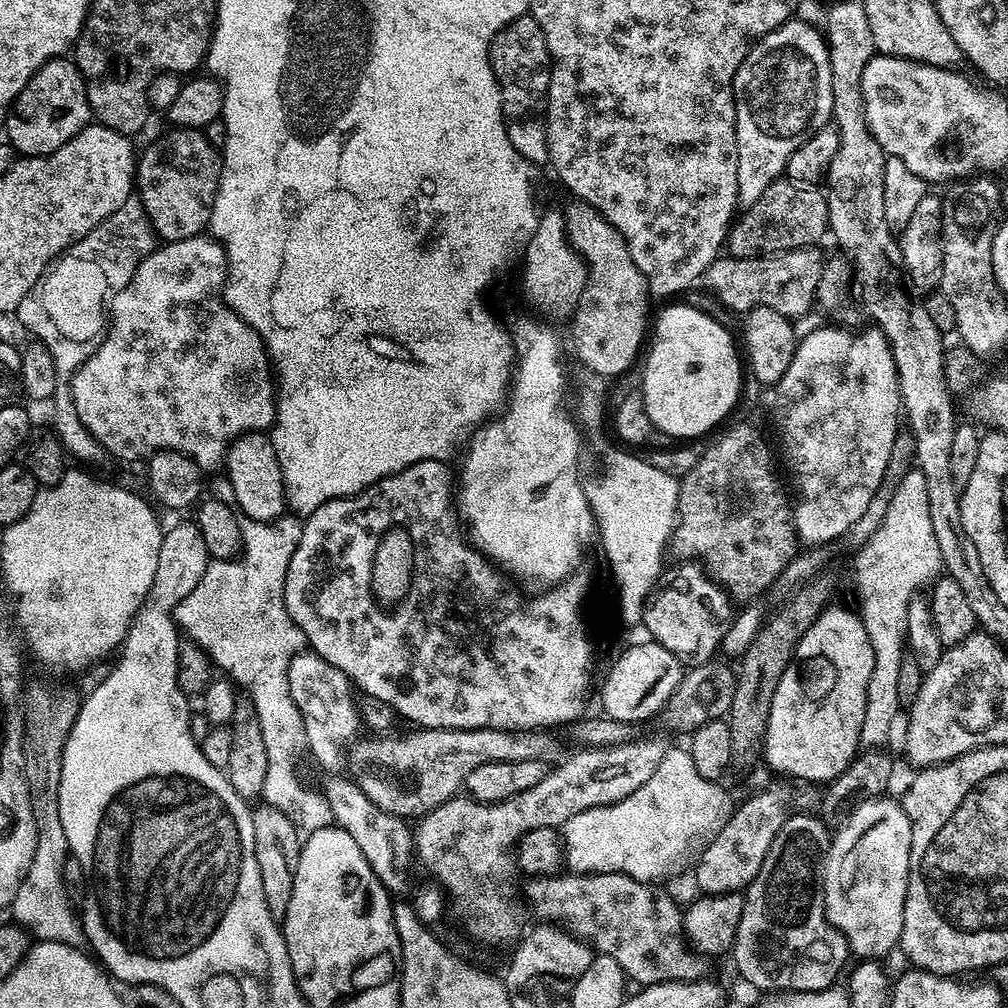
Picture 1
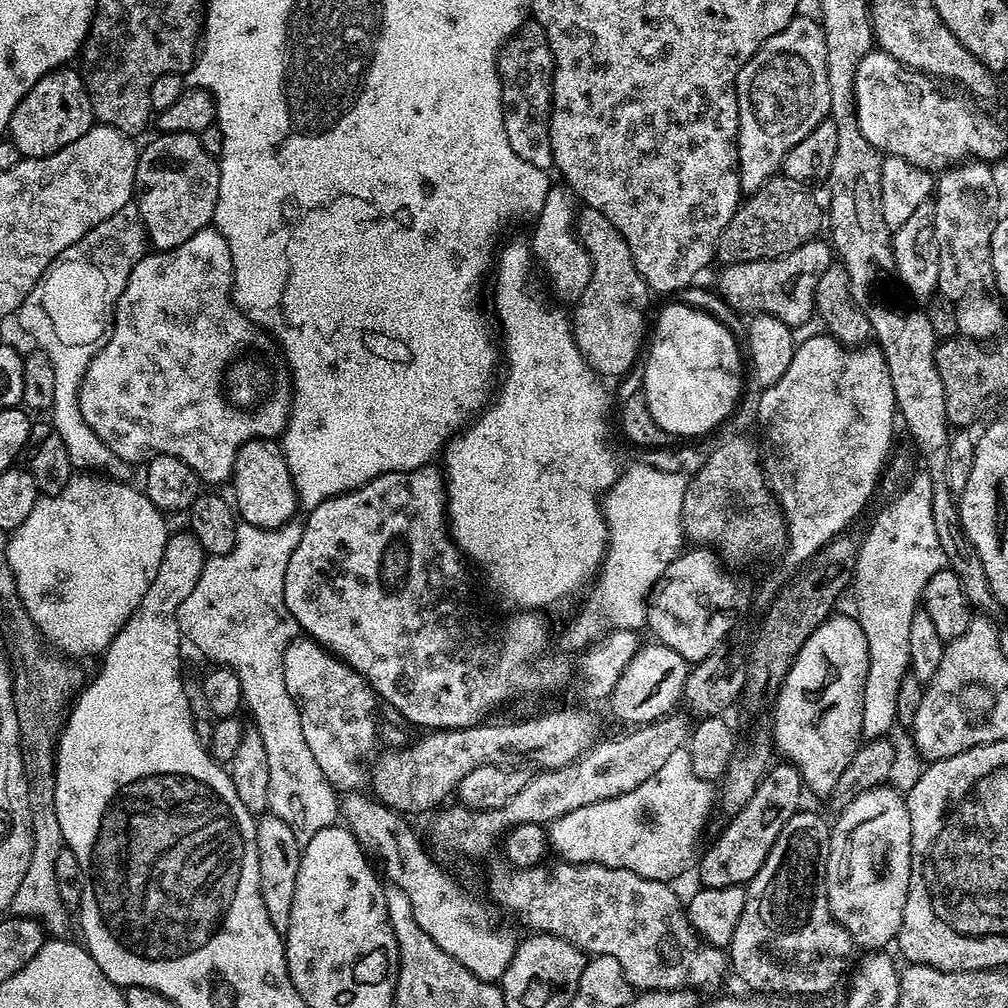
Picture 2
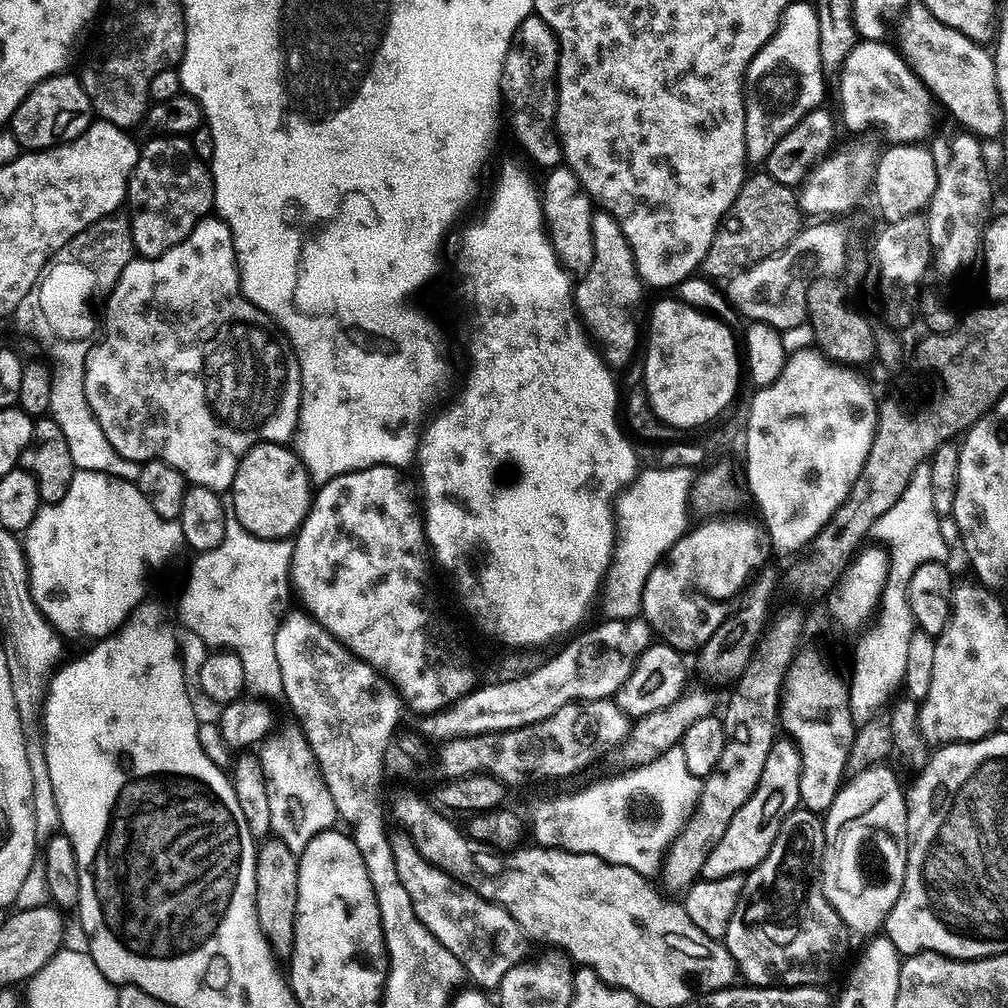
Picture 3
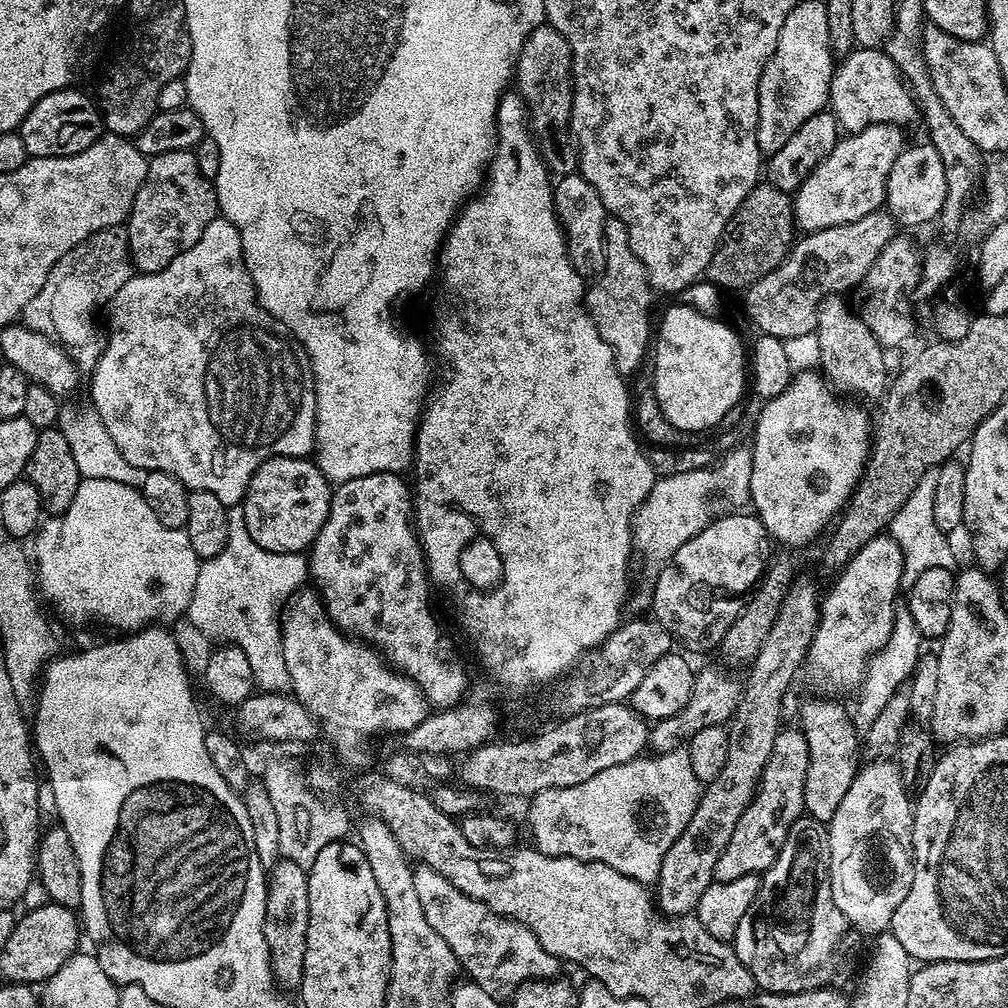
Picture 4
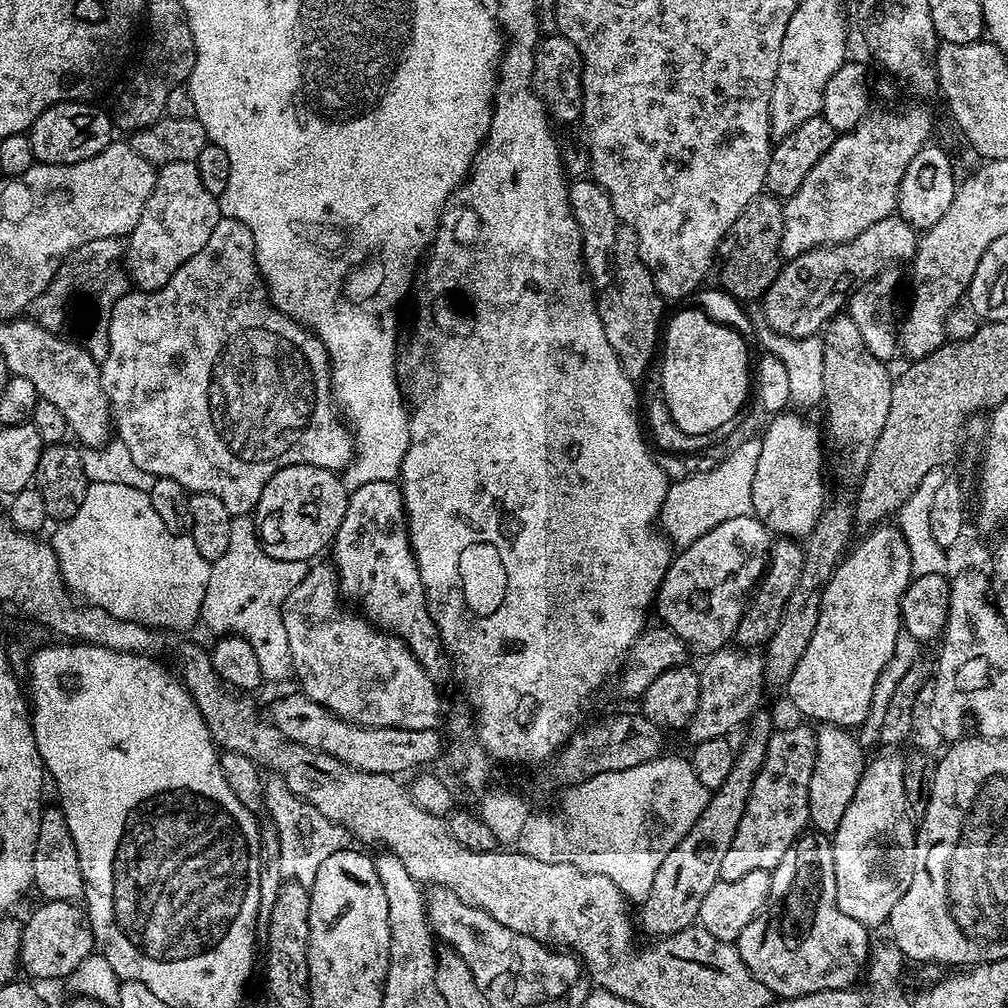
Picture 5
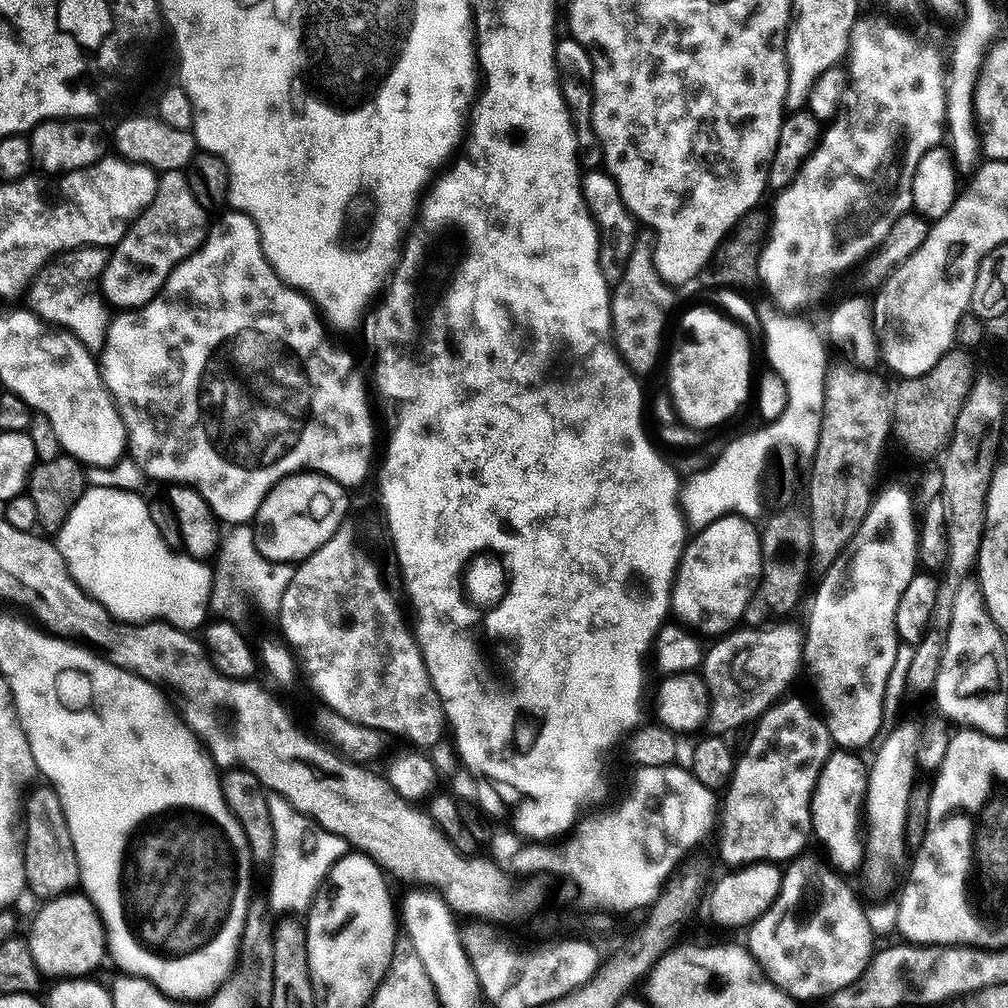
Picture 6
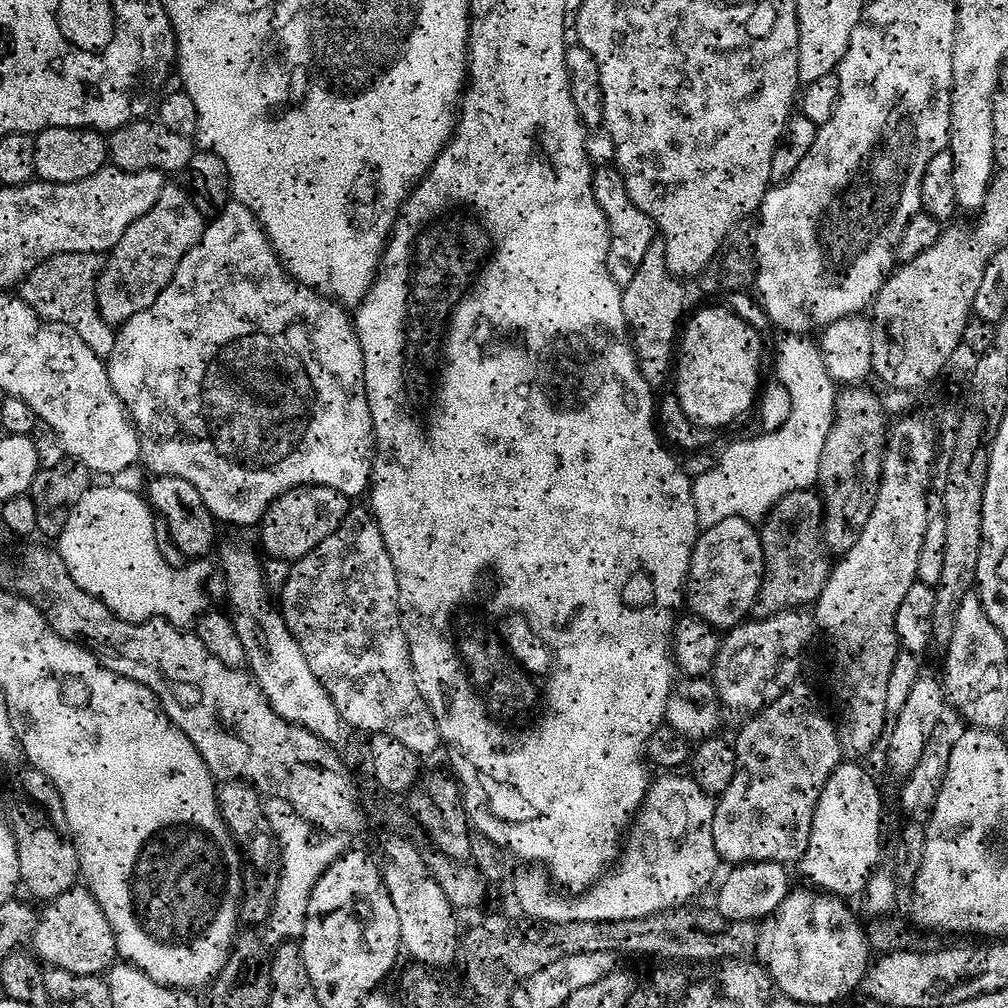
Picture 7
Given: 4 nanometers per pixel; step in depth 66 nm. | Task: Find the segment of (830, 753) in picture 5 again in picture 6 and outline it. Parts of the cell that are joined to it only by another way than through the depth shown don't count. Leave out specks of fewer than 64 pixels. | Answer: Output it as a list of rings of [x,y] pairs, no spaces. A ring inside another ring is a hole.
[[[852,750],[832,751],[826,758],[826,766],[822,766],[822,774],[818,774],[812,795],[812,831],[815,839],[824,843],[829,856],[827,859],[844,874],[849,874],[855,867],[857,869],[862,862],[860,835],[864,795],[868,793],[868,768],[865,761],[863,764],[856,756],[859,755]]]

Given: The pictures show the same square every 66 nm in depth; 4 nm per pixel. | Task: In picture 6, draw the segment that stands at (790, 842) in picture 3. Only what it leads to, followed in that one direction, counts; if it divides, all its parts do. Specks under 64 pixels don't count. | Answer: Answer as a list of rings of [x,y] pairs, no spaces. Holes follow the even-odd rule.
[[[801,854],[787,861],[780,877],[778,898],[774,898],[772,905],[746,932],[746,947],[759,962],[760,969],[774,986],[797,1002],[816,1000],[819,996],[827,998],[842,990],[842,986],[850,986],[866,970],[874,955],[872,924],[855,894],[844,885],[845,877],[833,871],[823,859],[820,861],[818,857],[808,855]]]

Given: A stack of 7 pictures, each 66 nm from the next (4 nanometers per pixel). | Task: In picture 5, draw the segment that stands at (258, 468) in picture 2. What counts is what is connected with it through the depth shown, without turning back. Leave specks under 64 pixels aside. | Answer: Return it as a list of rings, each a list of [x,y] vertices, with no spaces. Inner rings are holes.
[[[296,464],[280,469],[270,478],[262,490],[254,509],[254,523],[258,543],[270,558],[279,560],[311,561],[320,551],[327,549],[336,539],[336,531],[346,514],[349,489],[335,471],[308,464]]]

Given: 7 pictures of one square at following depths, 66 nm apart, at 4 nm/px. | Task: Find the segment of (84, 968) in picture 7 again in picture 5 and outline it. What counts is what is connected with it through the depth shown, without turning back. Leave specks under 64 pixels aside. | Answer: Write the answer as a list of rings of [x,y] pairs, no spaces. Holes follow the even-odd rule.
[[[49,900],[41,903],[41,908],[29,918],[28,924],[23,925],[24,944],[20,947],[20,968],[28,971],[36,980],[60,980],[63,976],[71,977],[76,967],[94,952],[94,937],[88,926],[88,917],[83,911],[79,912],[76,904],[66,902],[54,902]]]

